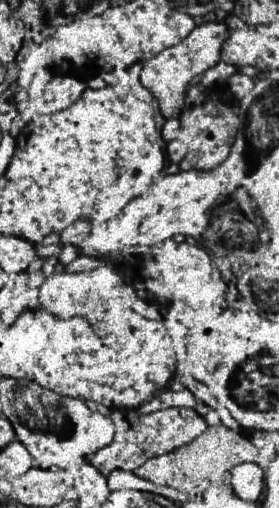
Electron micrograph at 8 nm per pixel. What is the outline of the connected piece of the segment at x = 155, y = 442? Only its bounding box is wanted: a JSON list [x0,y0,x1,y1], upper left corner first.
[91,408,205,474]

